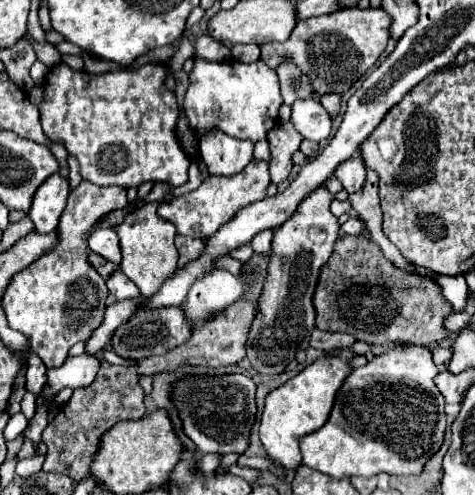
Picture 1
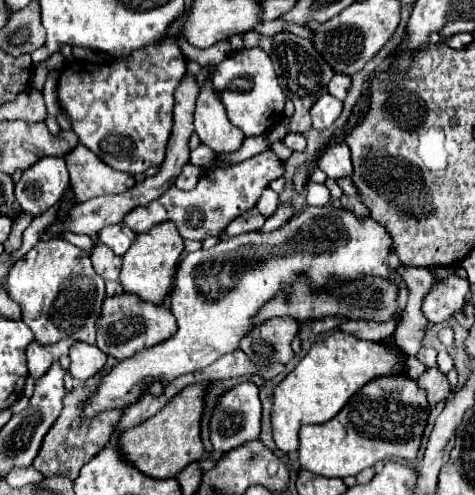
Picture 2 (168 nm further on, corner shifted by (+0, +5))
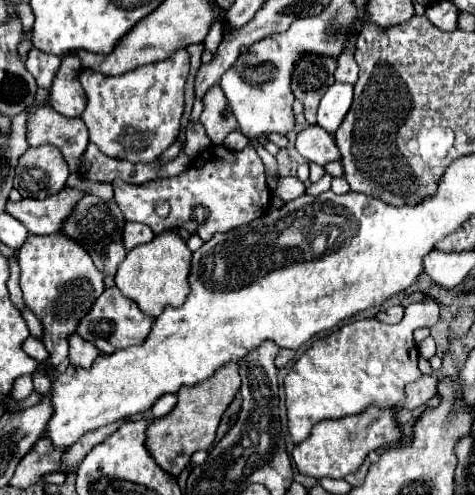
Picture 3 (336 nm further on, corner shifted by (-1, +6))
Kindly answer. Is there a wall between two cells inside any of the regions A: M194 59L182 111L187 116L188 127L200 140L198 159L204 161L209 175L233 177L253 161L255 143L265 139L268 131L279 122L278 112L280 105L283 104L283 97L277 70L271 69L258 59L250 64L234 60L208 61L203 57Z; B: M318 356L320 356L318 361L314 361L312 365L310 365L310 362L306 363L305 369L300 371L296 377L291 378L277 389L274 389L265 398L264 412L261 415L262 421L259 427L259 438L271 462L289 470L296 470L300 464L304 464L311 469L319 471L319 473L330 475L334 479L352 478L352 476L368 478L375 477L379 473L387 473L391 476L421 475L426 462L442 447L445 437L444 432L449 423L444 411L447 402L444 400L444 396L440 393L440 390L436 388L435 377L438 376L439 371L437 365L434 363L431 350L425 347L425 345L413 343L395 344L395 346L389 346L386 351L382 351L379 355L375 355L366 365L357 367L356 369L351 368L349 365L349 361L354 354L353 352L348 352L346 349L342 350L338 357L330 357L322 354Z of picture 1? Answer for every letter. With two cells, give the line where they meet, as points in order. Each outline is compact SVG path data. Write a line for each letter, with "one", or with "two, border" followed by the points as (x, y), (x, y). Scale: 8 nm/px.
A: two, border (200, 140), (207, 133), (219, 129), (230, 137), (249, 139), (254, 144)
B: two, border (351, 368), (334, 395), (325, 422), (299, 441), (302, 463)

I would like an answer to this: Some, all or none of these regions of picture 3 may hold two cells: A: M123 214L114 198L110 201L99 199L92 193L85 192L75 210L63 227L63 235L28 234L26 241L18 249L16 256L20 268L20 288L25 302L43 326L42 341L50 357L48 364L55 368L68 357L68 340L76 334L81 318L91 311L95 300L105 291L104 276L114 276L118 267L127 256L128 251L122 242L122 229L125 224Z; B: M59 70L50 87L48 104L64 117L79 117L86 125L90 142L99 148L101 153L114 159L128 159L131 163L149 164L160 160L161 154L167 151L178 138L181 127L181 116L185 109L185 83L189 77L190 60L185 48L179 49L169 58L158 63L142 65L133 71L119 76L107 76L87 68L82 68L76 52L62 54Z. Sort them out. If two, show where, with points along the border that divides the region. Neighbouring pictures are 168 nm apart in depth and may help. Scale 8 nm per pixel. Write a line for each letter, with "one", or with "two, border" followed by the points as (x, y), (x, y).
A: two, border (63, 235), (73, 238), (89, 254), (93, 264), (104, 275)
B: two, border (82, 68), (78, 73), (78, 80), (84, 93), (85, 106), (79, 116)

